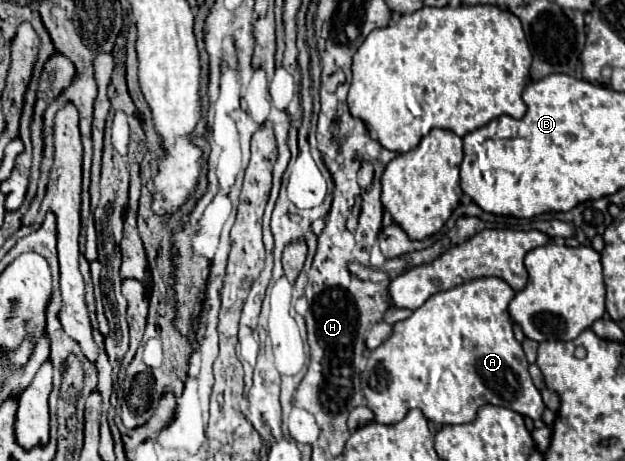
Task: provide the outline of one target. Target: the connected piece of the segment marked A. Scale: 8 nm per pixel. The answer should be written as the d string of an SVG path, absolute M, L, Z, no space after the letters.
M477 278L433 294L407 320L397 322L391 338L371 352L367 368L361 374L361 388L375 420L381 424L395 424L401 422L411 408L419 408L427 420L437 424L469 424L485 404L503 406L521 416L529 416L531 420L539 420L545 404L531 382L525 352L513 336L507 310L513 296L515 290L505 280Z

